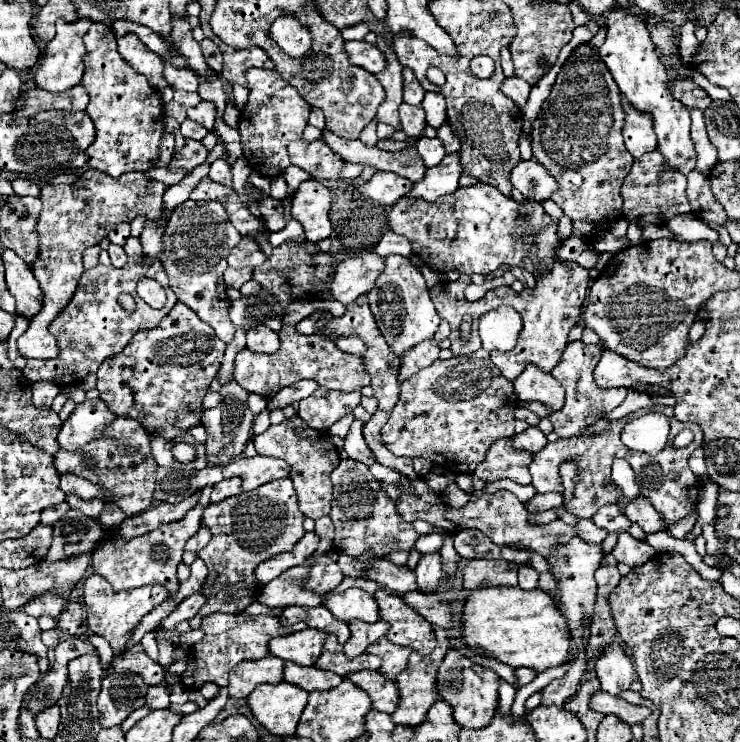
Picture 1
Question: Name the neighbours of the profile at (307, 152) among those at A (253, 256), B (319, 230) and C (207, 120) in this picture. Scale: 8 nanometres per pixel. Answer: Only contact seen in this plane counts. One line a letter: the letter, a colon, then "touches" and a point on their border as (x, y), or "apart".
A: apart
B: touches (317, 179)
C: apart

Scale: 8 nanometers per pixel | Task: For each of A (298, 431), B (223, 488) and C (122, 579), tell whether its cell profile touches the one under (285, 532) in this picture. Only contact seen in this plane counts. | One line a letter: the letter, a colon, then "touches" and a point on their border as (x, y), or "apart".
A: touches (297, 502)
B: touches (221, 500)
C: touches (202, 512)

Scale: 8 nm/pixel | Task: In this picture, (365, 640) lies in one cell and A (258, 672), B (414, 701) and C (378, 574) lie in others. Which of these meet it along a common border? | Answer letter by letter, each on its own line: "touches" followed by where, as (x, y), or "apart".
A: apart
B: apart
C: apart

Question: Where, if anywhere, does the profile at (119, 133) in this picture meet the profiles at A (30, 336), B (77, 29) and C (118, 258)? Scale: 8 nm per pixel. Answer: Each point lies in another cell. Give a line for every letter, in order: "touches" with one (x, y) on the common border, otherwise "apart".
A: touches (117, 176)
B: touches (85, 52)
C: apart

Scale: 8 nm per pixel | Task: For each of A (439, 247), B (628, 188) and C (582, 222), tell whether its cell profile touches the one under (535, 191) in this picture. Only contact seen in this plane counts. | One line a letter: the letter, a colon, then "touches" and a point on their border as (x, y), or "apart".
A: touches (534, 201)
B: apart
C: touches (549, 173)

